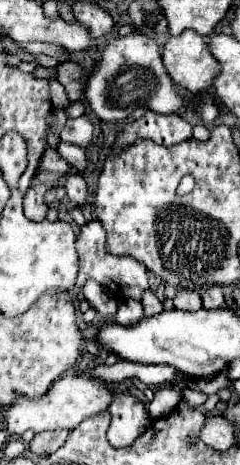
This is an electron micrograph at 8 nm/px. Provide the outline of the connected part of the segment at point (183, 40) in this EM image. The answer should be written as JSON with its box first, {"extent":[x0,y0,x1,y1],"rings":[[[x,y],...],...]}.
{"extent":[162,31,220,93],"rings":[[[184,31],[178,37],[170,37],[162,55],[170,77],[186,91],[202,93],[202,89],[214,87],[220,65],[212,57],[204,37],[196,31]]]}

